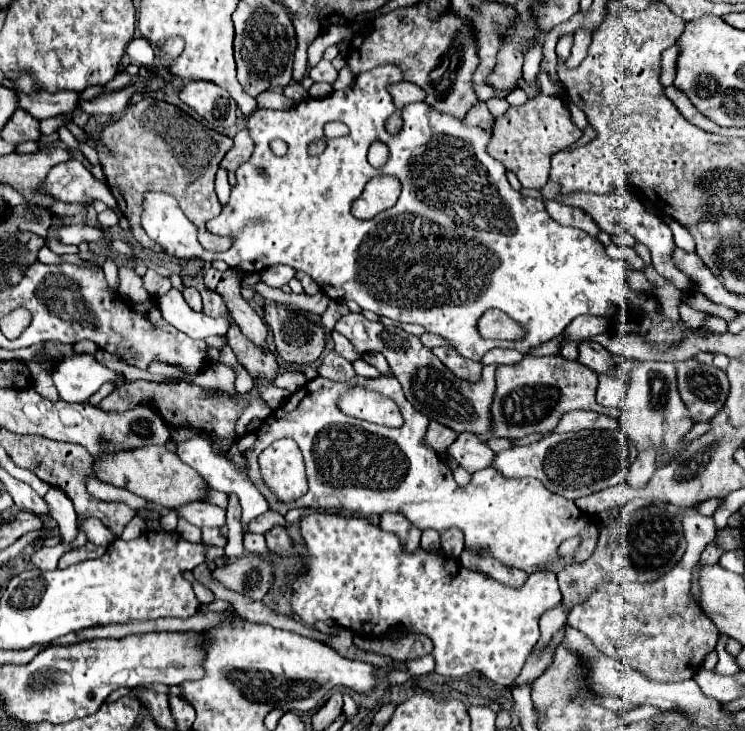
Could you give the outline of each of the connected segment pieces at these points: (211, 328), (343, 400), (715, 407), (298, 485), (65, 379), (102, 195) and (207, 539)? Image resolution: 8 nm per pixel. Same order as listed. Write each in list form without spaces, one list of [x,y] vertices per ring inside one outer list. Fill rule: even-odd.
[[[171,289],[165,295],[161,295],[159,297],[159,307],[161,307],[163,317],[173,327],[177,327],[185,335],[189,335],[191,339],[207,339],[211,335],[225,335],[231,327],[227,317],[211,319],[205,313],[195,313],[185,303],[181,291],[177,291],[177,289]]]
[[[351,387],[339,399],[337,407],[355,419],[365,419],[385,427],[401,427],[403,417],[393,399],[365,387]]]
[[[695,357],[677,363],[677,381],[683,403],[689,407],[691,417],[697,423],[713,419],[729,395],[729,379],[725,371],[713,365],[701,365]]]
[[[279,439],[271,443],[259,455],[258,462],[263,481],[281,501],[295,501],[307,493],[309,487],[303,455],[293,439]],[[287,467],[295,469],[297,473],[302,469],[301,475],[295,477],[295,473]]]
[[[93,355],[67,357],[53,369],[53,383],[65,403],[87,403],[89,395],[115,377],[117,373],[97,363]]]
[[[69,159],[67,163],[55,165],[45,181],[41,183],[39,191],[43,195],[49,195],[63,203],[79,203],[79,205],[91,205],[93,201],[103,201],[105,205],[117,204],[109,187],[103,181],[93,179],[91,171],[79,163]]]
[[[205,527],[202,531],[202,543],[206,545],[214,545],[215,547],[225,546],[227,539],[220,534],[218,527]]]

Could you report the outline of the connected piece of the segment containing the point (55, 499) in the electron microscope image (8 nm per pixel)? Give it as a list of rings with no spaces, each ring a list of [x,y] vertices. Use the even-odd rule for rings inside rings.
[[[51,487],[49,493],[45,495],[49,507],[51,507],[51,515],[59,525],[59,531],[63,535],[63,541],[73,541],[77,531],[77,513],[73,509],[73,503],[69,501],[69,497],[63,491],[59,491],[57,487]]]

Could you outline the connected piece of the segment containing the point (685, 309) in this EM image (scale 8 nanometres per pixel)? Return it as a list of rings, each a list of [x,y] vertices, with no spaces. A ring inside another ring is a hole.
[[[683,301],[679,305],[679,313],[681,313],[681,319],[687,325],[693,325],[693,327],[703,327],[705,319],[711,315],[711,313],[705,313],[705,311],[697,311],[697,309],[693,309],[691,305],[687,305]]]

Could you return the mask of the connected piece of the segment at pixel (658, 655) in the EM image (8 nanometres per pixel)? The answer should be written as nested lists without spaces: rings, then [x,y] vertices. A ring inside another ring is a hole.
[[[689,507],[683,513],[683,529],[685,529],[685,537],[687,537],[687,551],[685,551],[683,559],[667,575],[663,575],[661,579],[657,579],[653,583],[629,583],[625,587],[613,585],[613,583],[601,585],[585,603],[581,603],[579,607],[573,607],[573,611],[567,617],[567,625],[581,631],[583,635],[587,635],[591,639],[591,643],[599,647],[601,653],[627,663],[629,667],[641,671],[645,677],[649,677],[653,681],[663,681],[663,683],[693,679],[695,673],[699,671],[705,655],[715,649],[715,643],[719,637],[715,623],[693,603],[693,597],[689,593],[691,569],[699,563],[703,549],[717,535],[715,521],[713,521],[713,517],[701,515],[697,511],[697,507]]]

